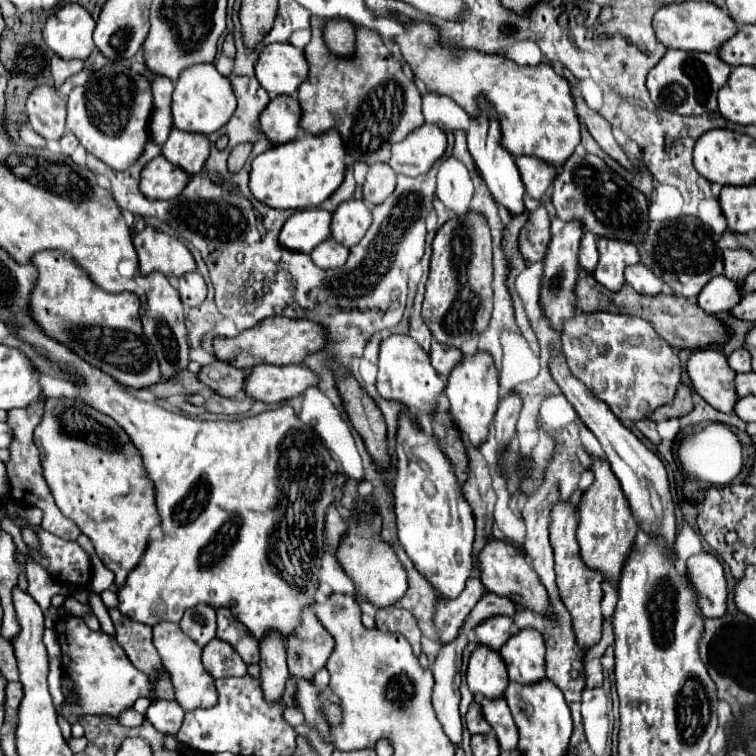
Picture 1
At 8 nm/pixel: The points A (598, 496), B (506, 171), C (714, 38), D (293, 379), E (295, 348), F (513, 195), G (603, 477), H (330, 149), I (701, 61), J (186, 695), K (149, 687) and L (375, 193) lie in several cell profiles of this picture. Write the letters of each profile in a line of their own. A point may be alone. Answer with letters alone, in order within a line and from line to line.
A G
B F
C
D
E
H
I
J
K
L

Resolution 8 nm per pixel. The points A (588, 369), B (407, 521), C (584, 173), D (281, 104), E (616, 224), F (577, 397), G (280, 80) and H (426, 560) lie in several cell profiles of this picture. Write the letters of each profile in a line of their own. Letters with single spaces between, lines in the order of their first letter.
A
B H
C E
D
F
G

